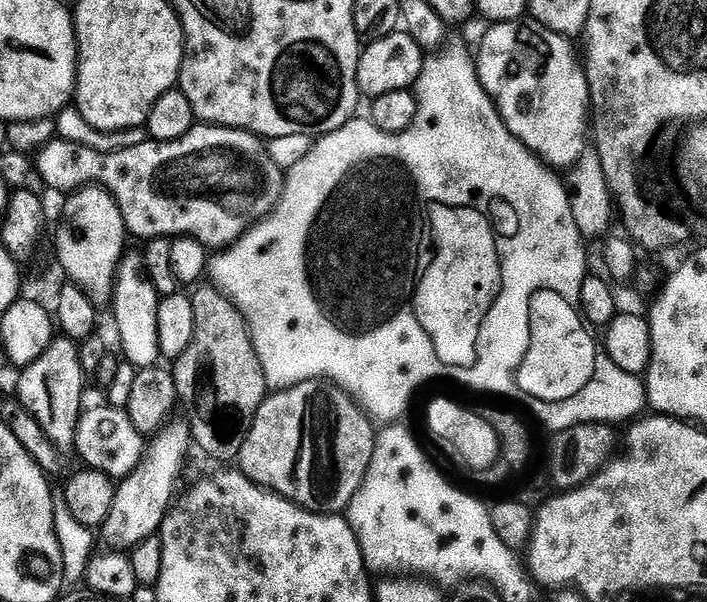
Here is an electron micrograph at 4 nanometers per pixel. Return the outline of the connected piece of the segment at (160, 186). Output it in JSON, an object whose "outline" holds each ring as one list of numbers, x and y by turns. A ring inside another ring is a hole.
{"outline":[[203,122,197,123,185,136,177,140,162,142,161,140,148,138,145,139,143,144,123,148,117,152,99,152,93,148,83,148,80,144,55,138,39,150,34,163,36,168,40,171,40,176,44,180,45,185,47,185,49,189,57,188,58,191,64,192,63,194,71,194,89,186,102,186,104,191,109,192,111,196,115,196,116,205,124,219,125,229,127,229,131,235,133,232,134,235,141,236,141,241,147,242,149,240,189,236,191,240,196,240,209,250,227,250,231,248,237,240,240,240,246,235,250,228,253,228,255,224,260,223,261,220,269,216,269,214,276,209,277,204,279,204,284,194,284,181,286,179,285,169,280,168,278,162,275,161,275,158,272,156,271,147,269,147,261,137,257,136,255,132,247,132,245,128,222,128,214,124,205,124]]}

